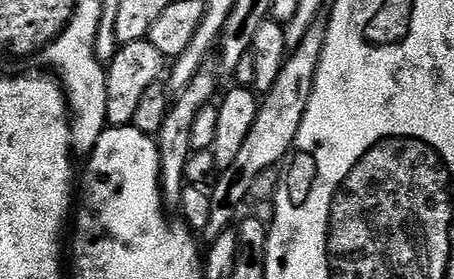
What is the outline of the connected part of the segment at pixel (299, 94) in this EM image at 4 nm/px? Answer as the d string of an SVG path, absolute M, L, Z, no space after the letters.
M316 22L308 30L308 34L304 34L300 46L286 56L275 84L261 97L256 122L252 122L252 130L248 130L248 138L244 138L243 148L237 152L232 166L221 169L220 175L213 181L214 192L209 193L211 217L208 218L204 231L207 241L215 240L235 223L234 215L245 200L251 199L254 185L274 170L270 168L277 169L289 157L296 142L296 134L300 130L300 122L304 122L304 110L312 94L312 86L325 41L326 29L321 23Z

